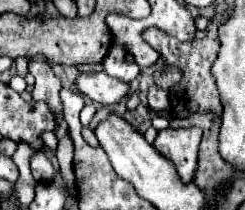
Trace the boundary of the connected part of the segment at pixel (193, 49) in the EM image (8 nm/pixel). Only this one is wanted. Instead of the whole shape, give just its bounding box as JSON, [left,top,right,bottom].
[144,28,220,118]

